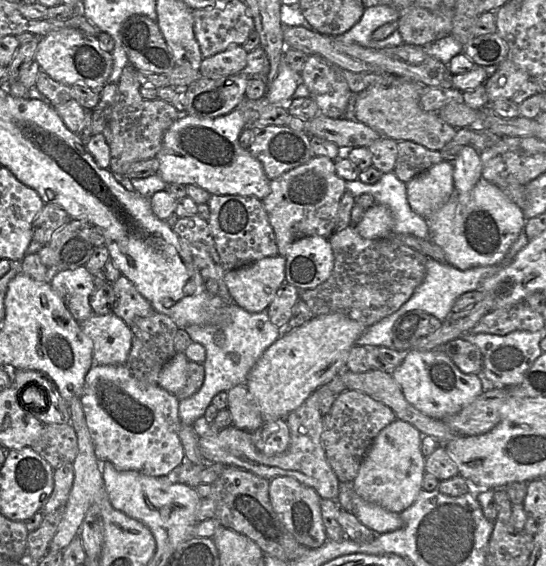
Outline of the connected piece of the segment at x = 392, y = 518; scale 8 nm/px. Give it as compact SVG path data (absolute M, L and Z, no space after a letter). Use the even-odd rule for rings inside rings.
M352 488L353 513L357 519L369 529L383 534L401 528L403 521L400 513L391 512L385 508L368 502L359 497Z

